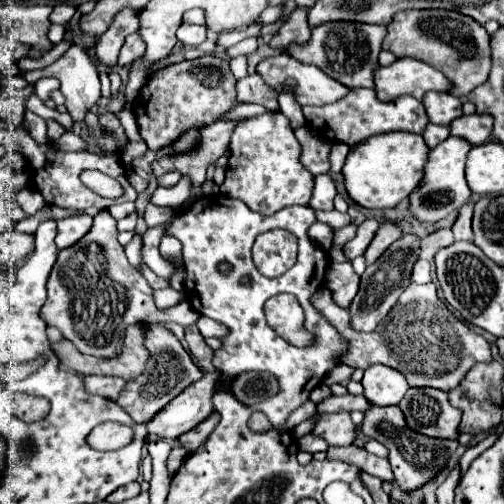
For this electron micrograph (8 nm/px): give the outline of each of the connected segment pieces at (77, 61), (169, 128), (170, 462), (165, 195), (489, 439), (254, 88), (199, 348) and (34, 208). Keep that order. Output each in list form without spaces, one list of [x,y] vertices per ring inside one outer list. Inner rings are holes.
[[[71,45],[67,49],[67,53],[57,59],[53,65],[45,67],[45,69],[37,69],[37,71],[29,71],[29,73],[23,73],[25,81],[27,83],[35,83],[39,77],[45,77],[45,75],[53,75],[61,81],[61,91],[65,95],[65,107],[69,109],[69,115],[73,117],[75,123],[83,121],[85,119],[85,113],[91,105],[95,105],[95,101],[101,97],[101,87],[99,87],[99,71],[97,71],[97,61],[85,53],[85,47],[81,45]]]
[[[205,55],[193,61],[181,61],[167,65],[149,75],[149,81],[139,91],[139,101],[133,103],[139,133],[147,141],[149,149],[159,149],[175,141],[189,127],[203,127],[219,119],[221,113],[235,105],[235,79],[229,71],[229,63]]]
[[[183,447],[171,449],[171,455],[169,455],[169,459],[167,459],[167,471],[169,471],[169,473],[175,473],[175,471],[181,467],[185,455],[187,455],[187,451],[185,451]]]
[[[181,175],[179,183],[173,187],[157,187],[151,203],[159,205],[159,207],[179,207],[183,205],[191,195],[191,185],[189,185],[189,177]]]
[[[489,433],[483,441],[479,441],[479,443],[475,443],[475,445],[469,445],[467,451],[465,451],[463,457],[461,457],[461,475],[467,471],[467,467],[471,465],[471,461],[473,461],[475,457],[479,457],[483,451],[487,451],[499,437],[501,437],[501,433]]]
[[[249,75],[237,81],[237,101],[239,103],[257,103],[269,111],[279,111],[277,93],[263,83],[259,75]]]
[[[191,325],[187,327],[187,345],[191,347],[191,353],[193,357],[197,359],[199,367],[203,371],[213,371],[213,349],[207,347],[205,339],[201,337],[197,325]]]
[[[23,189],[17,193],[17,201],[21,205],[21,209],[27,213],[27,215],[33,215],[37,213],[43,205],[45,205],[45,199],[35,191],[35,189]]]

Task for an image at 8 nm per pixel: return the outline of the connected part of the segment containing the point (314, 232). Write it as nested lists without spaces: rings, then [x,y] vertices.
[[[313,223],[309,227],[309,239],[311,241],[323,241],[323,247],[331,247],[331,239],[333,239],[333,233],[329,227],[325,227],[323,223]]]

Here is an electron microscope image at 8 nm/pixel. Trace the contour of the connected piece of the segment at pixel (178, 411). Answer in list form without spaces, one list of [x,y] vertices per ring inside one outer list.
[[[205,373],[197,383],[189,385],[169,405],[165,405],[165,409],[161,409],[153,421],[145,425],[149,435],[161,439],[177,439],[179,435],[205,421],[215,411],[213,395],[217,391],[217,381],[221,381],[217,373]]]

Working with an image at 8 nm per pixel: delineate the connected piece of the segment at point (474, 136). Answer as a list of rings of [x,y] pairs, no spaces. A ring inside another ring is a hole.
[[[463,115],[455,119],[451,125],[451,135],[469,141],[469,145],[481,145],[491,137],[493,119],[489,115]]]

